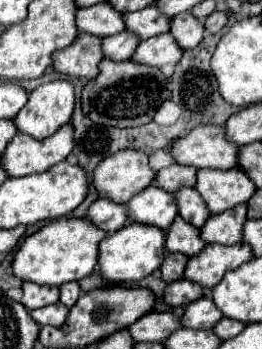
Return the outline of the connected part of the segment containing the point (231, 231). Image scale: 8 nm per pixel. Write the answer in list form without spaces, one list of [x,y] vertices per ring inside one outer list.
[[[246,204],[214,214],[200,228],[202,240],[206,244],[238,244],[242,236],[242,224],[246,220]]]

